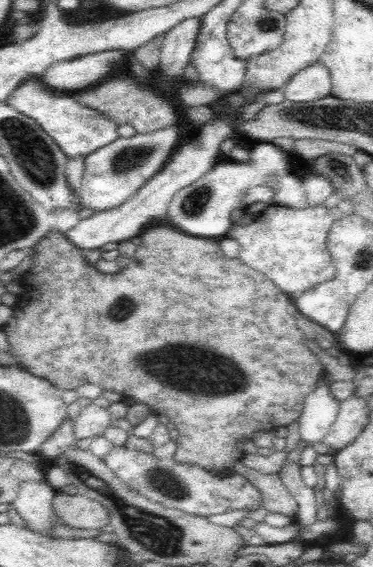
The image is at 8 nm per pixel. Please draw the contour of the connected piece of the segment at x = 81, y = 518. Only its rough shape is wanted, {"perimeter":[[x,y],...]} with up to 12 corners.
{"perimeter":[[54,496],[51,508],[75,533],[108,525],[108,510],[86,496]]}

